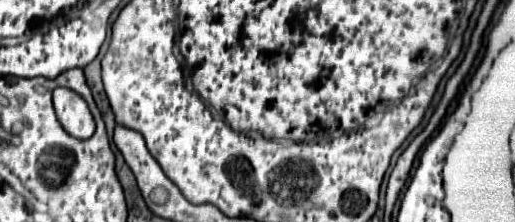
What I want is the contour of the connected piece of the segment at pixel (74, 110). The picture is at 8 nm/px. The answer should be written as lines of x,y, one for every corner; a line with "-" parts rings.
57,88
53,92
53,106
57,120
61,122
63,130
79,140
87,140
95,132
95,122
89,112
87,102
69,88

